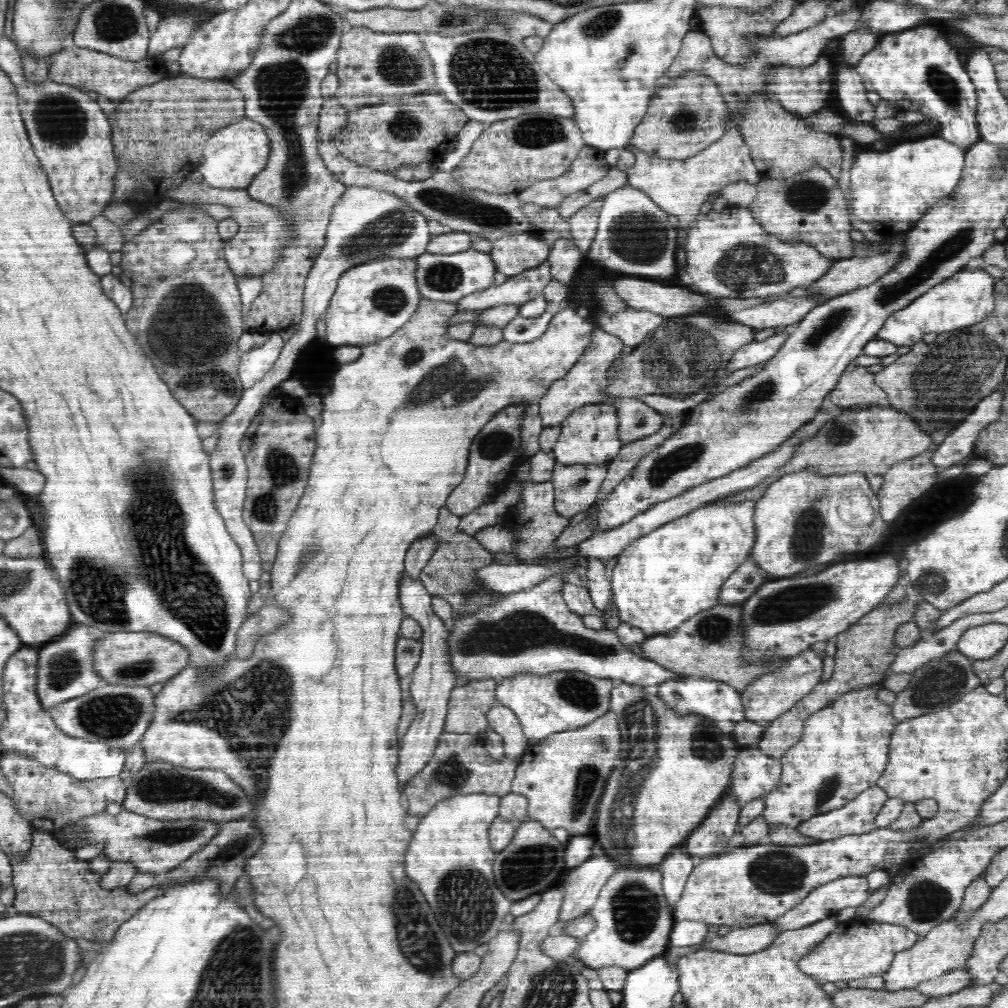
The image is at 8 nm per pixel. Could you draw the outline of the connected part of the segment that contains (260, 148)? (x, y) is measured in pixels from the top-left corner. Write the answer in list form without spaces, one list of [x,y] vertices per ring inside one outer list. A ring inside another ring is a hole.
[[[248,117],[234,124],[219,128],[207,140],[197,170],[203,175],[207,186],[220,189],[246,189],[252,179],[267,166],[271,152],[271,141],[265,125]]]

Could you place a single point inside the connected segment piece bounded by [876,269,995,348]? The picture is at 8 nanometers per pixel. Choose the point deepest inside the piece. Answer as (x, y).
(966, 298)

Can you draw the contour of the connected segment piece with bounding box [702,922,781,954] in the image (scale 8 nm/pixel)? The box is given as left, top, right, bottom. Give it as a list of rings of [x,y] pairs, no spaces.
[[[766,923],[746,928],[732,929],[726,936],[716,936],[711,941],[704,941],[702,949],[710,948],[716,951],[732,954],[752,954],[768,948],[774,937],[780,934],[776,923]]]

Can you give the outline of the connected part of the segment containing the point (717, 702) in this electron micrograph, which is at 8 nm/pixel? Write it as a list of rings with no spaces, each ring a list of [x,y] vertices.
[[[689,677],[688,679],[662,684],[658,688],[660,698],[675,710],[676,714],[700,714],[700,717],[709,718],[714,722],[745,720],[745,711],[742,705],[742,696],[731,685],[718,680]]]

